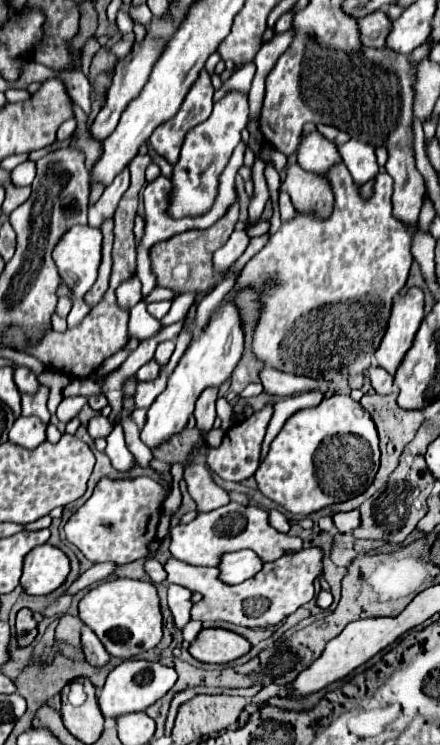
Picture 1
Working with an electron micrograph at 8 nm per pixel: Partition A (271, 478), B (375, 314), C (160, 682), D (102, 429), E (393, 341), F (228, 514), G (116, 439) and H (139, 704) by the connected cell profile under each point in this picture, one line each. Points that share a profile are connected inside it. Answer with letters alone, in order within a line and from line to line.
A
B
C H
D
E
F
G

